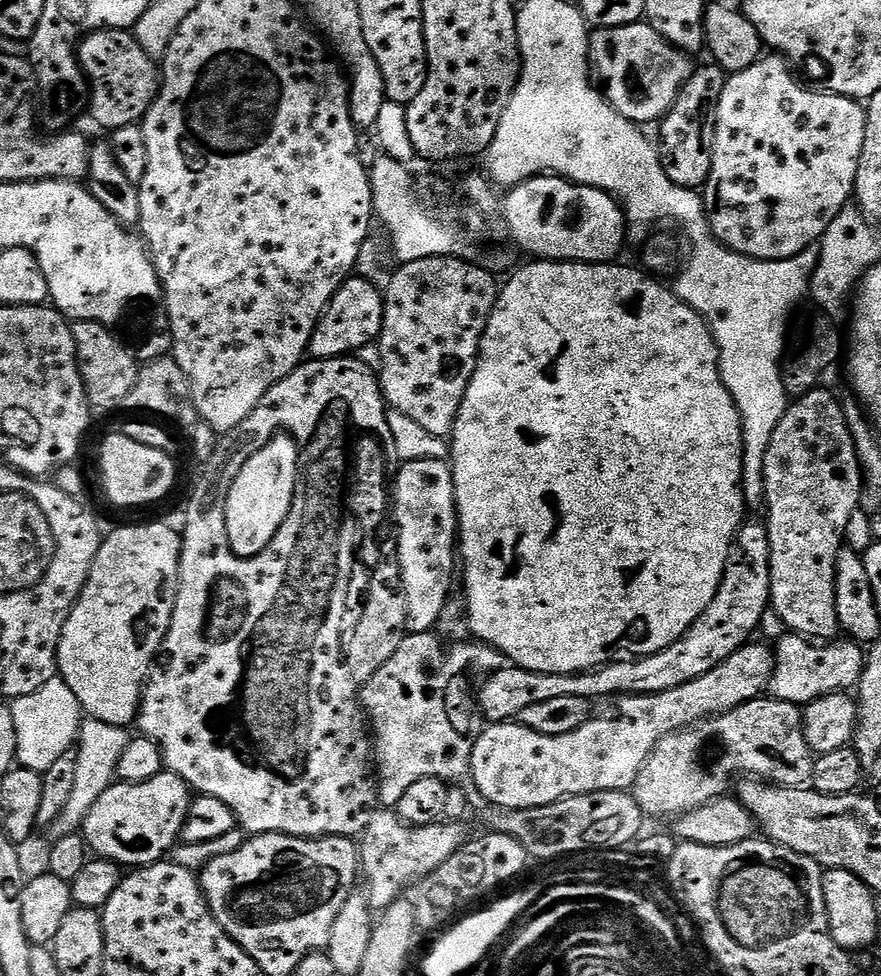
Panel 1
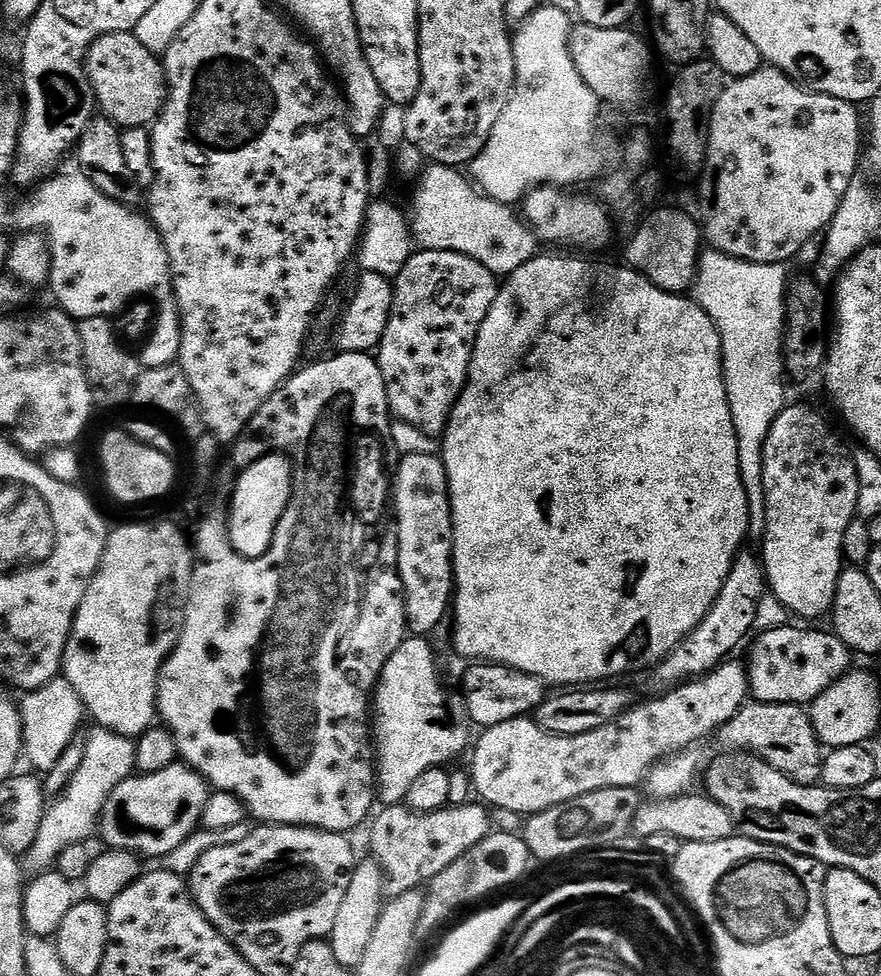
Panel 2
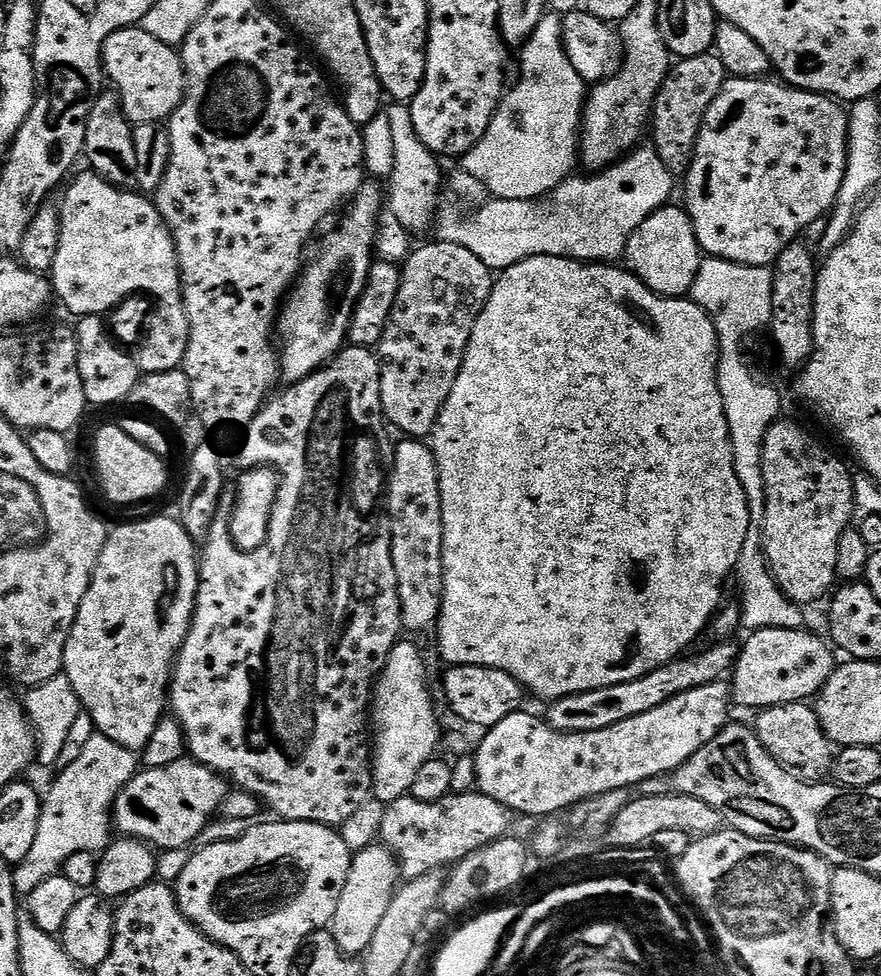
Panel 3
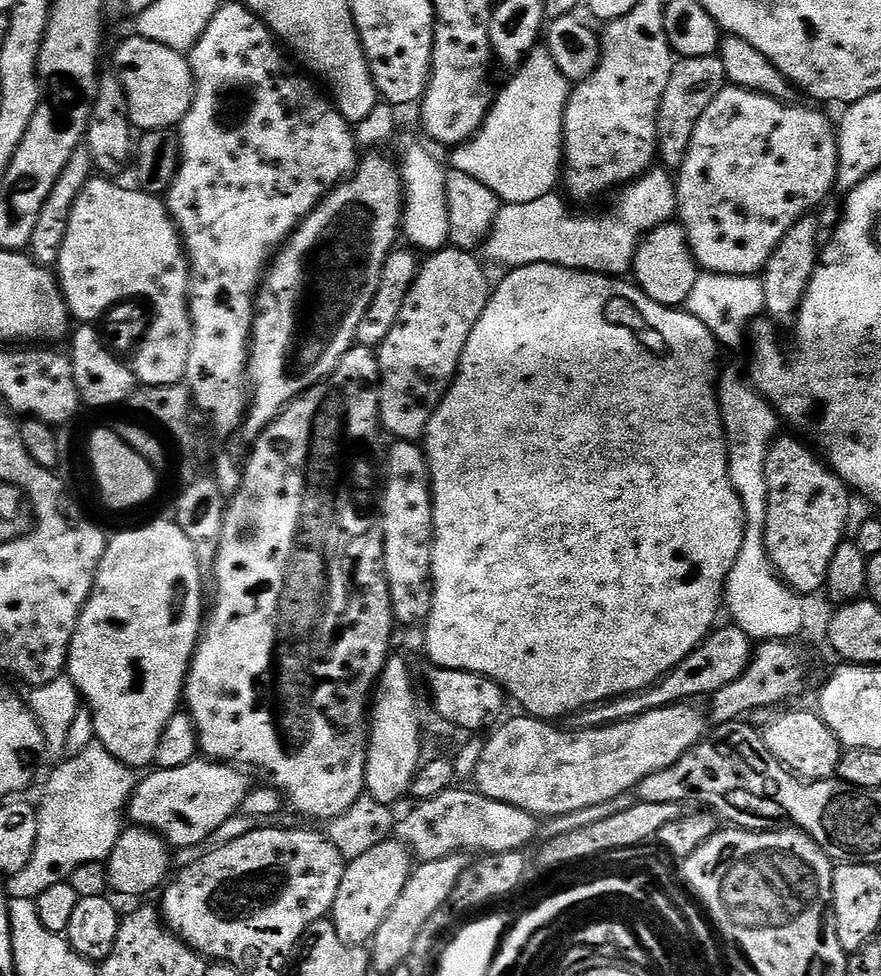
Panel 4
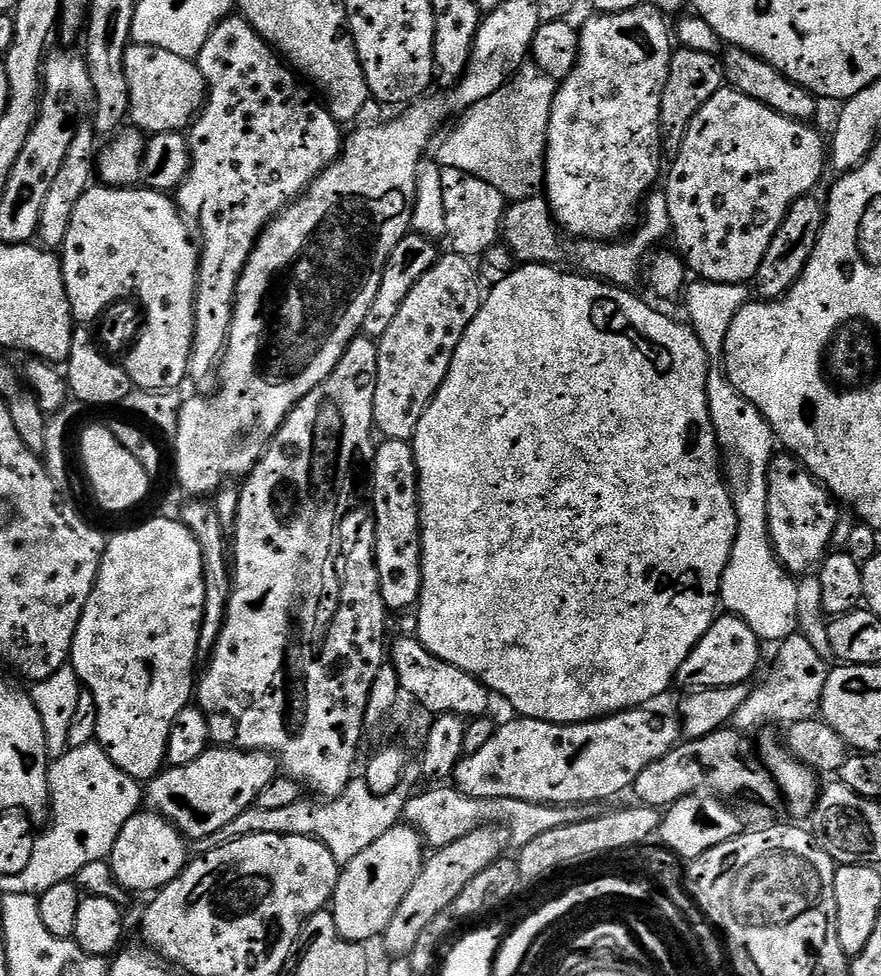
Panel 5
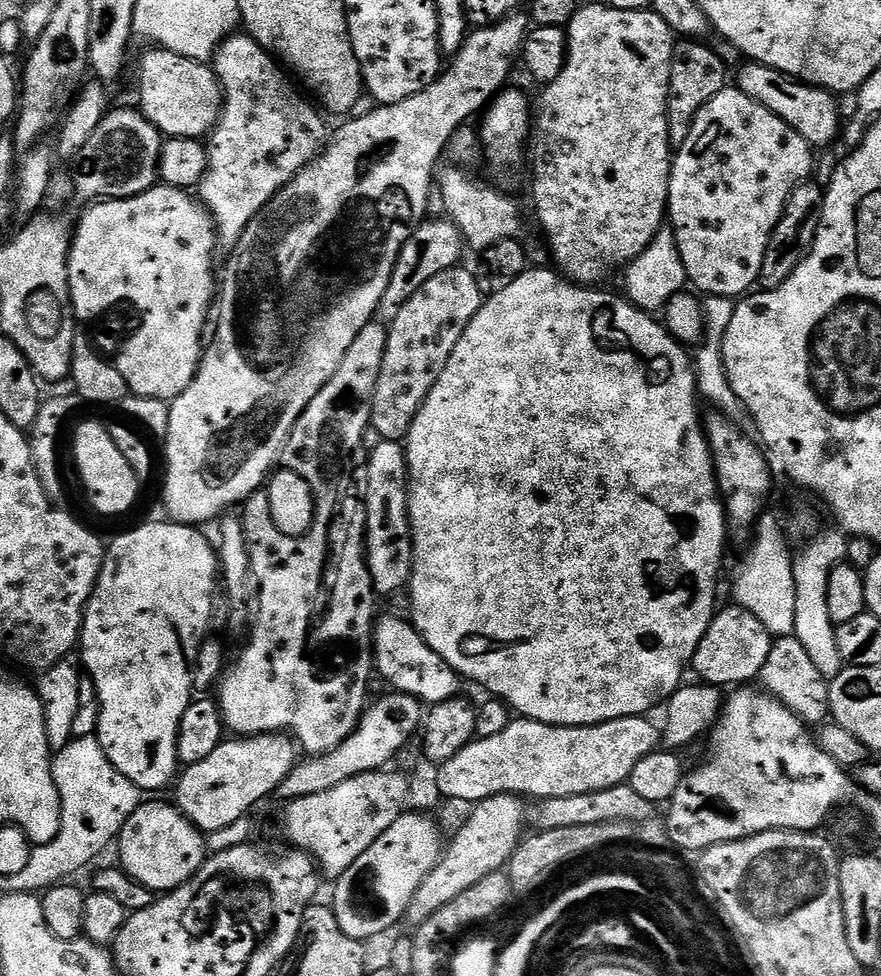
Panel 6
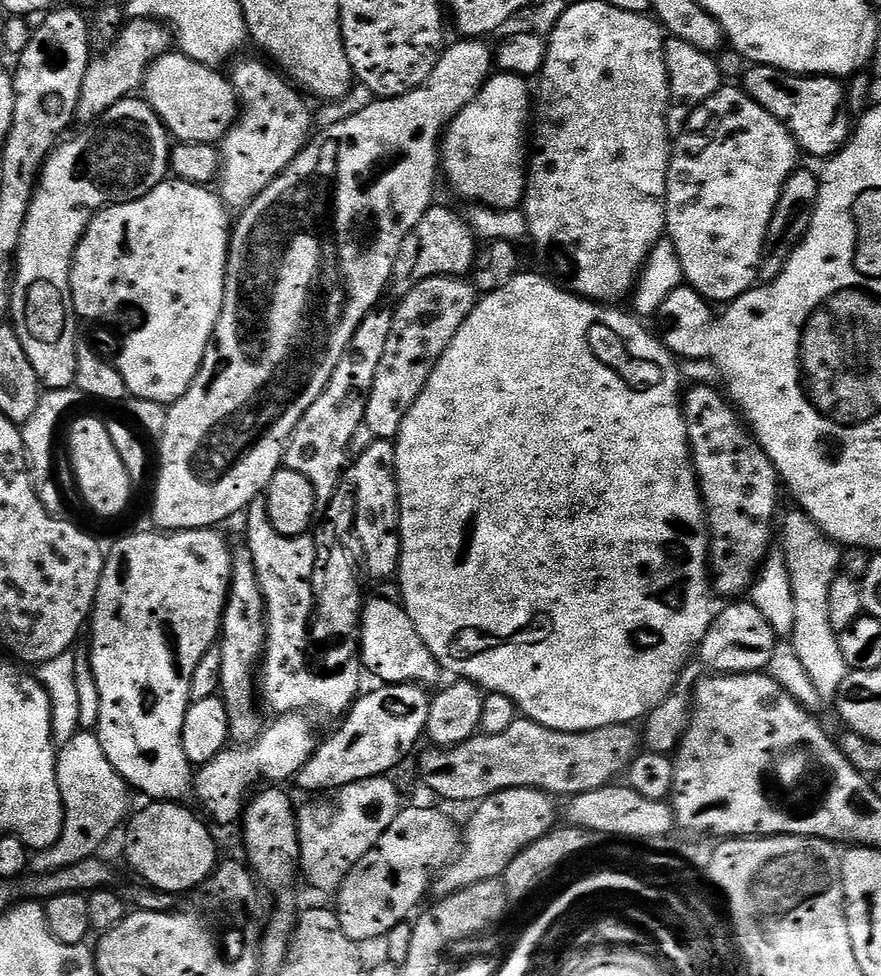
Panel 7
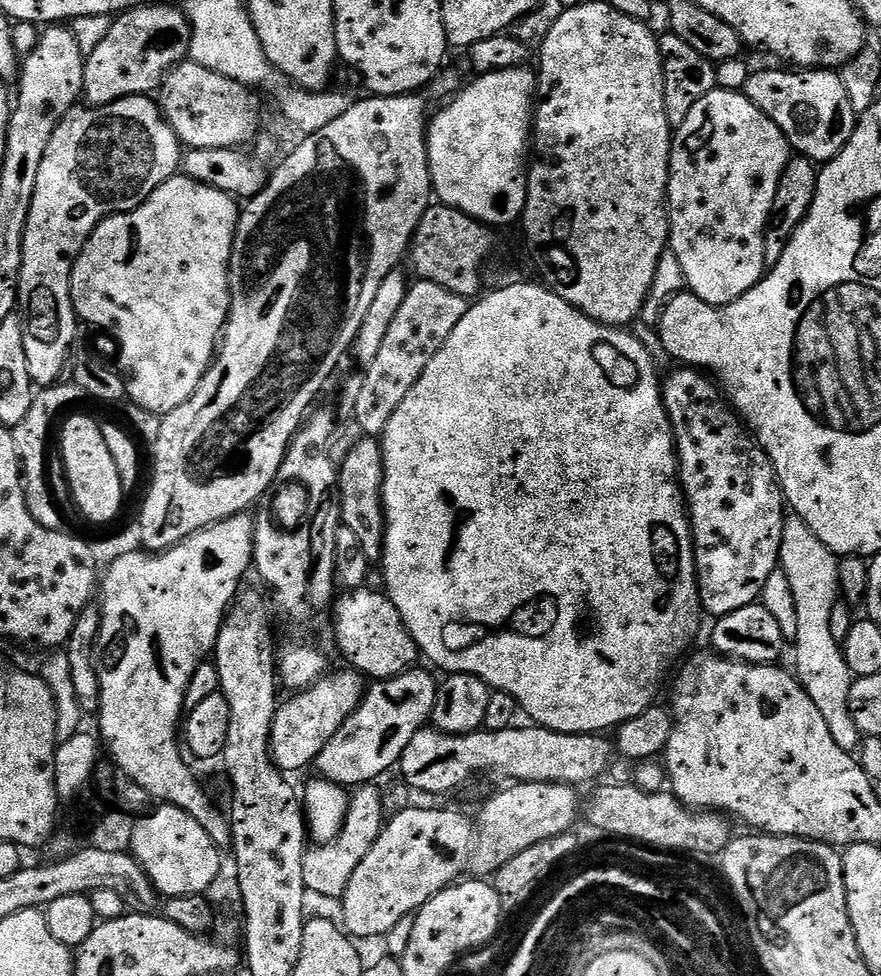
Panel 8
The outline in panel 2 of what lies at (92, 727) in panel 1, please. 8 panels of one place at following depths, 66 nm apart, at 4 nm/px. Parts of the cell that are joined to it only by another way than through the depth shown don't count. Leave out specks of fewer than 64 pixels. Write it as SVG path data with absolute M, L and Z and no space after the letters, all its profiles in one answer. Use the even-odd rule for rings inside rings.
M99 726L93 729L87 733L82 764L74 771L64 792L47 805L42 826L38 826L38 838L34 838L34 846L26 854L26 864L28 860L33 873L51 869L67 847L84 844L91 836L95 837L110 794L114 794L114 790L118 790L125 778L135 771L136 740Z

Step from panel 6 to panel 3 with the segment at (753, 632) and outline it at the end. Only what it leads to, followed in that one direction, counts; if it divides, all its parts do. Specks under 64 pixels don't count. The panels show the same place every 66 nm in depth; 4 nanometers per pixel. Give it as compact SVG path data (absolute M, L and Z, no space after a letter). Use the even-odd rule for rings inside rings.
M712 642L705 652L700 652L697 656L690 654L685 658L671 660L666 666L634 682L622 682L618 686L606 686L602 690L570 694L561 700L553 700L547 705L546 722L555 732L586 734L594 730L606 730L606 726L618 726L618 722L626 722L626 718L638 718L638 714L646 714L646 710L654 710L654 706L662 706L662 702L678 694L686 694L686 690L724 680L736 666L738 648L734 645L732 642Z

